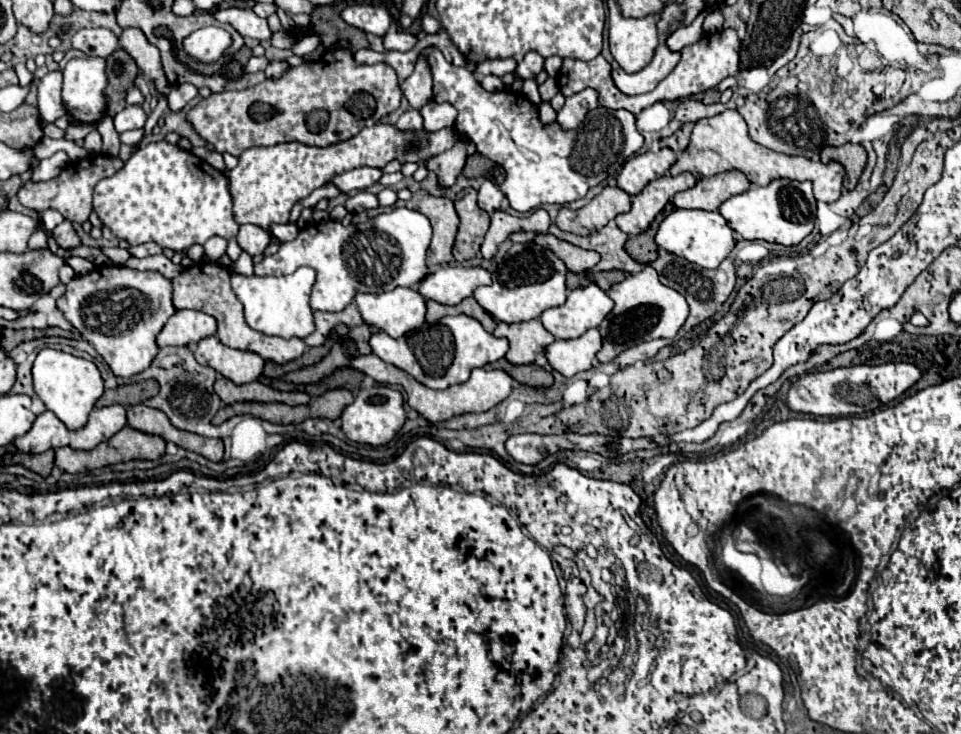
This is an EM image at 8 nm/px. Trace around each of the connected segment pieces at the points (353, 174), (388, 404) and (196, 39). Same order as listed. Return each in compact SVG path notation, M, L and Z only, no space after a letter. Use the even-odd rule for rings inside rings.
M351 169L339 175L333 175L329 179L331 185L335 185L341 193L349 193L349 191L363 191L369 185L377 183L381 177L381 169Z
M373 385L369 389L361 389L351 405L347 405L341 413L341 429L343 433L357 443L367 443L367 445L385 445L389 443L395 433L403 427L405 423L405 409L403 409L403 395L401 391L389 387L389 385Z
M203 27L185 39L185 51L201 61L217 61L231 45L231 35L221 27Z

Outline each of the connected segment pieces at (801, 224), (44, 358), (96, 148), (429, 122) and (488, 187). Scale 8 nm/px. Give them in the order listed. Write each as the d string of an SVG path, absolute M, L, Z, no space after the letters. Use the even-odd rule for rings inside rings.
M775 179L767 187L753 185L749 191L729 197L719 207L719 213L727 219L729 227L737 231L743 239L763 239L787 247L801 243L801 239L813 231L815 211L817 207L809 181L799 183L793 179Z
M41 349L33 363L33 385L39 399L45 403L49 411L53 411L67 429L81 429L89 417L89 411L103 395L104 381L93 361L57 351L57 349Z
M93 129L91 133L87 133L85 137L85 145L83 145L91 155L97 155L101 151L101 135L97 129Z
M429 101L421 107L421 115L425 119L425 131L439 131L443 127L455 125L457 109L451 103L435 103Z
M483 181L481 189L479 189L479 205L481 209L485 209L487 213L493 213L493 209L501 209L501 201L503 201L503 193L497 185L493 185L491 181Z

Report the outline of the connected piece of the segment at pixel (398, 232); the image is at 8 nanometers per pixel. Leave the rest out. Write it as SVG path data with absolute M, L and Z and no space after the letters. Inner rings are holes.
M395 207L393 211L381 213L365 223L359 223L357 227L353 223L343 227L339 221L313 223L313 225L301 229L295 241L283 243L279 247L279 251L273 255L265 255L263 261L255 265L255 275L281 277L281 275L293 273L299 267L311 267L317 271L317 281L311 291L311 307L315 311L341 311L353 301L359 285L361 285L361 293L385 293L395 287L419 285L423 281L423 277L429 273L427 263L425 263L429 241L431 241L429 219L423 213L407 209L407 207L403 207L403 209Z

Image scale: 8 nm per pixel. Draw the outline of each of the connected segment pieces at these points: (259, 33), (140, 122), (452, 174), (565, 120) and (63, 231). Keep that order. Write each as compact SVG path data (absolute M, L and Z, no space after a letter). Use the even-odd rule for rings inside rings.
M225 9L225 11L217 11L215 19L221 23L229 23L237 33L241 33L243 37L251 37L257 41L265 41L271 39L271 29L267 25L267 19L257 17L251 9Z
M125 107L121 113L115 115L115 129L119 133L129 129L141 129L147 121L147 113L141 107Z
M457 141L449 151L433 157L433 161L427 161L429 171L435 171L443 187L451 187L465 167L467 151L465 151L465 141Z
M587 87L587 89L583 89L583 91L579 91L579 93L567 97L563 109L557 113L557 123L559 123L563 129L575 129L575 127L583 121L585 113L587 113L589 109L595 109L597 105L599 105L599 101L597 101L597 91L591 89L591 87Z
M67 219L53 229L53 237L55 237L57 245L59 245L59 247L65 247L65 249L69 249L69 247L79 247L79 245L81 245L81 241L79 241L73 225L71 225Z

